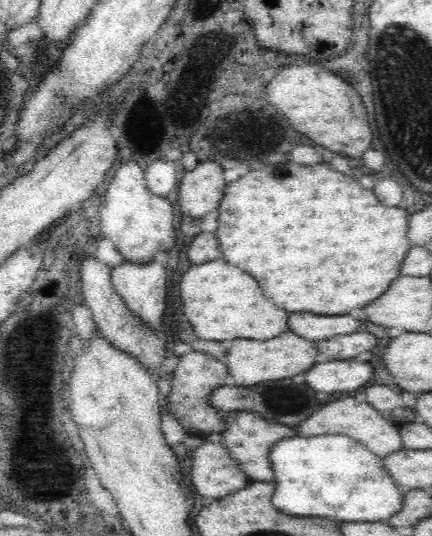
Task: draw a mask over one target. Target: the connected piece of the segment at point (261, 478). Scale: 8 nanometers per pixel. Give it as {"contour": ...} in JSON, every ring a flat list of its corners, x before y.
{"contour":[[225,411,222,419,224,419,226,428,222,432,218,432,219,442,226,447,228,455,236,460,240,471,246,473,248,480,272,484,274,471,268,461,268,448,274,446,278,440,293,438,294,430,290,426,276,424,276,422,263,419,262,416,248,411]]}

